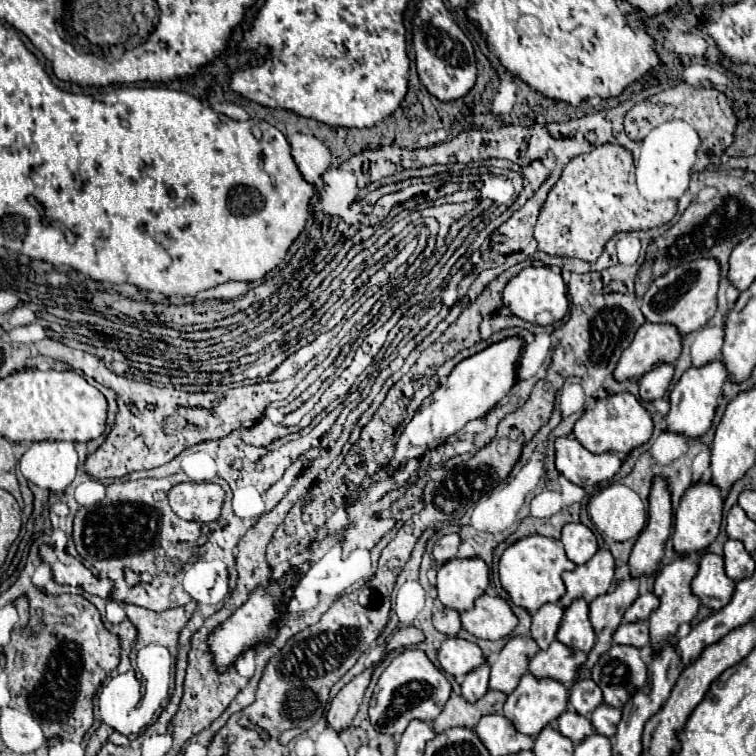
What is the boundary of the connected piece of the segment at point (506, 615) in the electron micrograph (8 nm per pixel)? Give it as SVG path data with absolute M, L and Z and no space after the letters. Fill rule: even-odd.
M483 593L475 599L475 607L461 615L463 627L481 639L503 639L507 637L519 623L507 599L499 595Z

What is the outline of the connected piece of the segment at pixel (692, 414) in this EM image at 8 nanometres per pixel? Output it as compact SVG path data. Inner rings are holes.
M715 359L711 361L711 365L701 365L699 369L687 369L681 379L677 381L675 389L669 395L671 401L671 409L667 413L667 429L669 431L677 431L677 433L685 433L691 439L701 437L713 423L713 415L715 415L715 407L723 389L723 383L727 381L729 373L727 367L723 365L723 359Z

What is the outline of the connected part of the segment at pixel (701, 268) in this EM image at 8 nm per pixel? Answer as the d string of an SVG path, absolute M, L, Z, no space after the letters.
M713 257L695 259L683 267L669 269L665 275L657 277L641 299L641 311L651 323L673 323L679 333L687 335L707 325L707 321L717 311L717 291L721 281L721 265Z

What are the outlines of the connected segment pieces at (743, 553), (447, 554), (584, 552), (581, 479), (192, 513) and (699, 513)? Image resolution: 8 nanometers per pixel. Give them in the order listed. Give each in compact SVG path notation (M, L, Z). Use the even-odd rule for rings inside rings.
M729 539L725 543L725 571L731 579L739 581L739 579L745 579L749 577L753 571L755 571L755 561L753 557L747 553L747 549L743 547L741 541L735 541L735 539Z
M445 533L435 545L433 545L433 557L437 561L449 561L449 559L455 559L457 557L457 549L459 549L459 535L457 533Z
M567 523L561 531L561 543L567 557L577 565L589 561L597 551L597 539L593 531L583 523Z
M573 435L557 437L555 451L557 451L555 453L557 471L579 487L611 481L623 463L611 451L605 453L587 451Z
M179 483L169 491L169 505L181 519L209 523L219 517L223 497L215 483Z
M697 481L687 487L681 497L681 503L675 511L675 527L673 527L673 547L677 553L695 553L703 551L719 533L723 511L723 493L715 489L711 481Z

